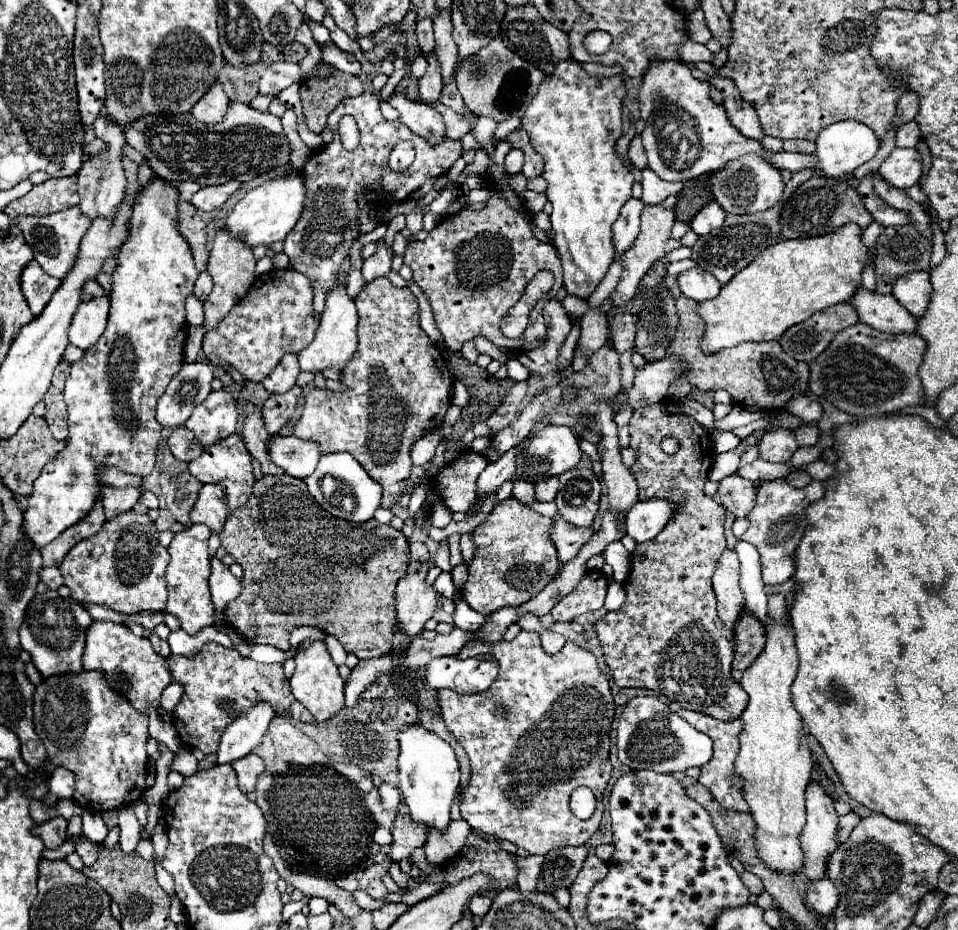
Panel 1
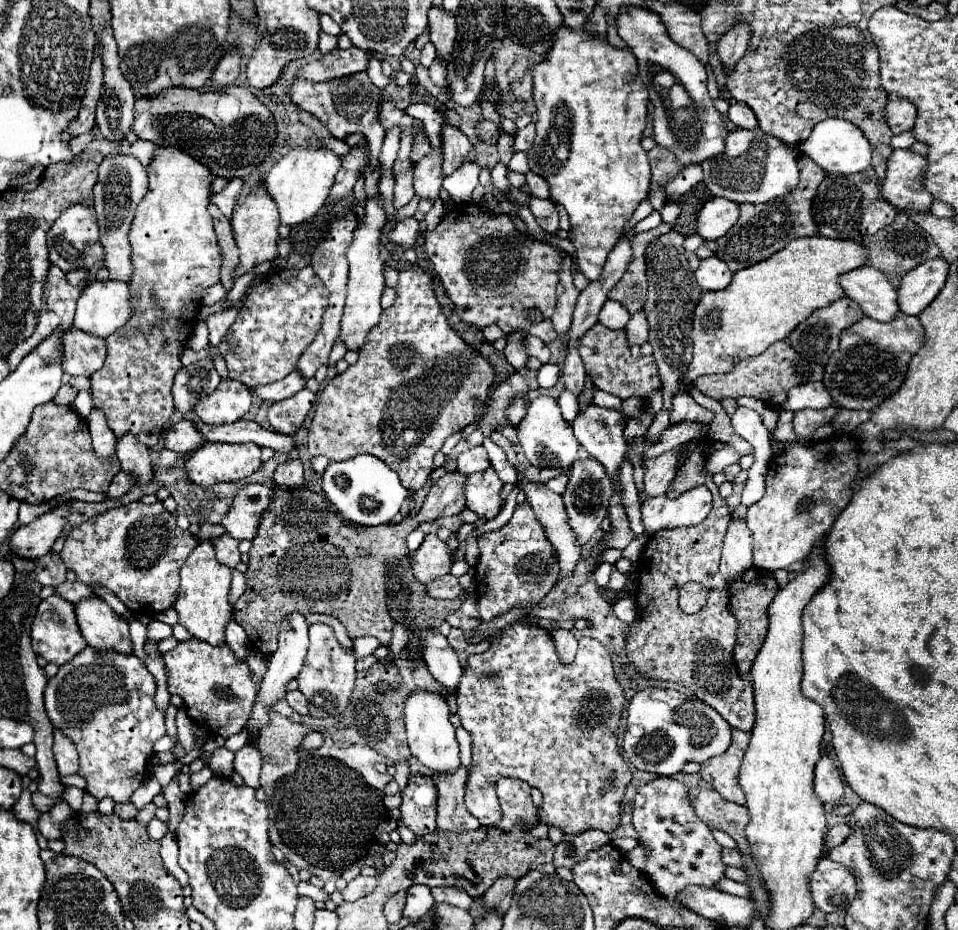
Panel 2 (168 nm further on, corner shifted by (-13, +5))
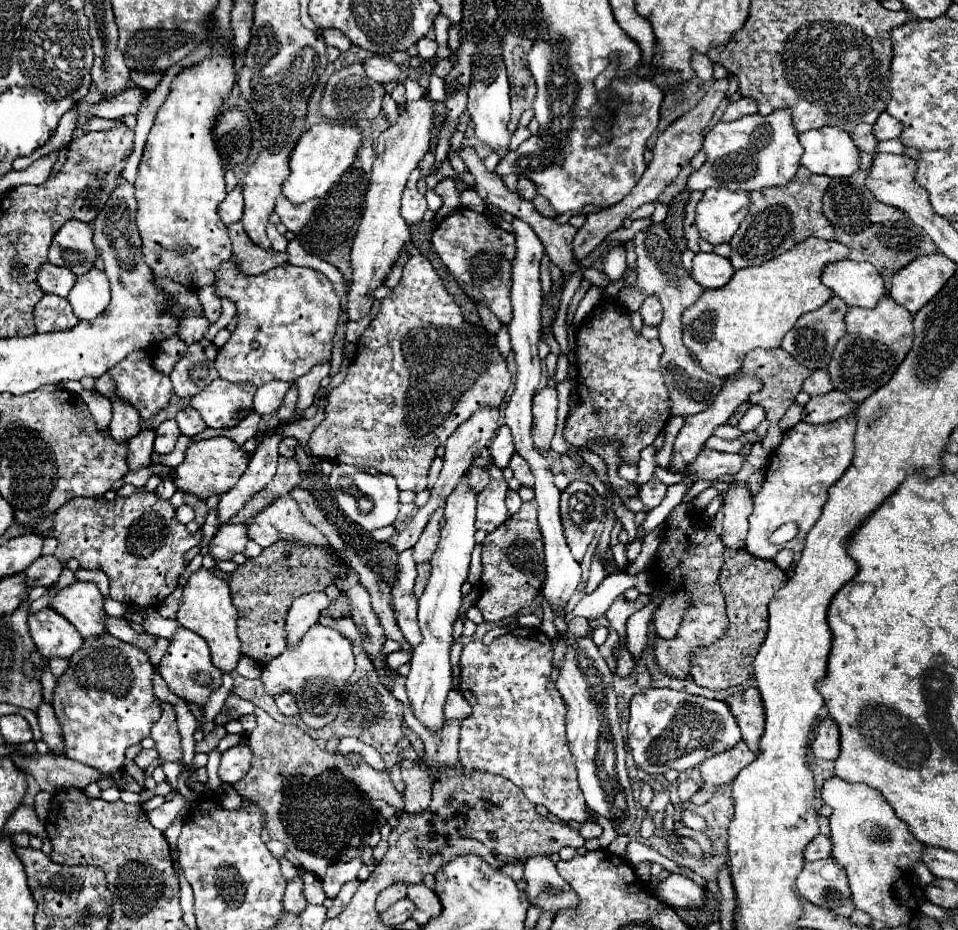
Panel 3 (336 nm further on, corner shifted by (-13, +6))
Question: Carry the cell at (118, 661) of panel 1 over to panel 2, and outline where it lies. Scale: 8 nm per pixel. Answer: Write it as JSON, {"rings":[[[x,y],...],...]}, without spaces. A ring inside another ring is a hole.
{"rings":[[[91,598],[75,604],[77,622],[87,644],[95,650],[109,650],[131,654],[133,644],[129,640],[129,624],[113,612],[113,608],[101,600]]]}

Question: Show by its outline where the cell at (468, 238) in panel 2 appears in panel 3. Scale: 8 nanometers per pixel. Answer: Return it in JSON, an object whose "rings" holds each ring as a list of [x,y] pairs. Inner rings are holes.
{"rings":[[[457,209],[441,221],[433,233],[433,247],[441,261],[457,279],[459,287],[473,299],[483,301],[501,323],[511,323],[511,263],[515,257],[515,237],[493,225],[483,213]]]}

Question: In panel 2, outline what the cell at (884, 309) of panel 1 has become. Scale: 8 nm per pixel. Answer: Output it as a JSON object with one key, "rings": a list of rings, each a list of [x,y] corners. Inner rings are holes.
{"rings":[[[861,266],[839,278],[845,294],[855,300],[863,312],[879,322],[891,322],[901,312],[897,306],[897,290],[887,282],[885,274]]]}

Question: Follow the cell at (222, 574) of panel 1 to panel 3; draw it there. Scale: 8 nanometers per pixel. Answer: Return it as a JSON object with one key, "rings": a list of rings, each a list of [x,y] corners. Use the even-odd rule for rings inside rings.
{"rings":[[[223,525],[219,533],[211,539],[211,555],[215,561],[219,559],[231,559],[235,553],[243,553],[247,545],[247,525]]]}

